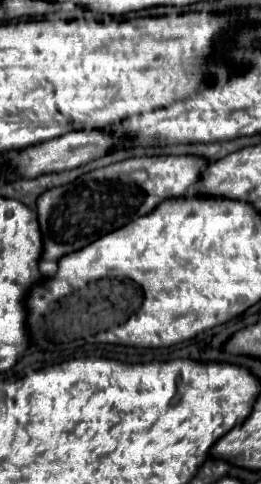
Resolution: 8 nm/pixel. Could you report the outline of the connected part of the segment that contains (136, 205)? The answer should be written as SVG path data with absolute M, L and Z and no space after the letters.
M196 154L134 156L86 172L70 184L46 190L36 204L44 240L42 258L58 262L58 258L62 258L64 254L82 250L100 236L114 232L134 222L134 218L152 212L162 200L192 192L202 180L204 166L208 166L208 158Z

